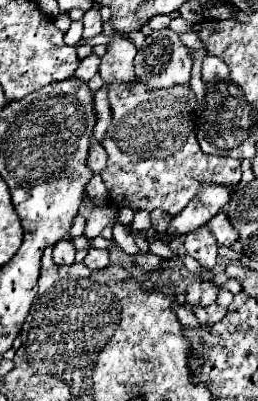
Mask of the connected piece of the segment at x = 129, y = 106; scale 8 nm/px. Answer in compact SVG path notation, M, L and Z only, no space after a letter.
M134 80L129 91L125 90L121 86L108 88L111 124L103 136L103 148L109 162L101 176L111 206L131 208L133 212L159 208L175 216L195 198L201 184L231 186L241 180L239 160L201 152L195 138L195 92L189 84L149 90Z

